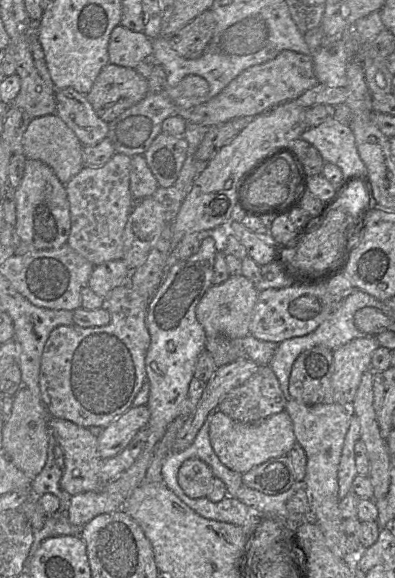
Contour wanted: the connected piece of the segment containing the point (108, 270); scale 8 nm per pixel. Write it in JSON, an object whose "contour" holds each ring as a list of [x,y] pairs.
{"contour":[[[112,260],[94,266],[88,286],[99,296],[106,298],[115,287],[128,284],[131,271],[123,260]]]}

